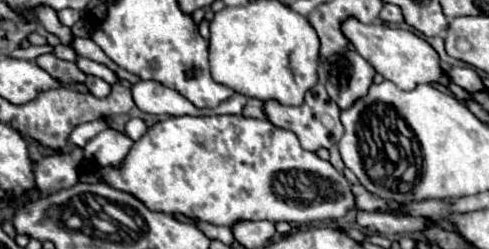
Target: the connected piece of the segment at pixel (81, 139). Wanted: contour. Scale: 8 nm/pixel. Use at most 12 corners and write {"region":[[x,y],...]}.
{"region":[[106,120],[86,122],[70,132],[68,142],[84,146],[108,126]]}

